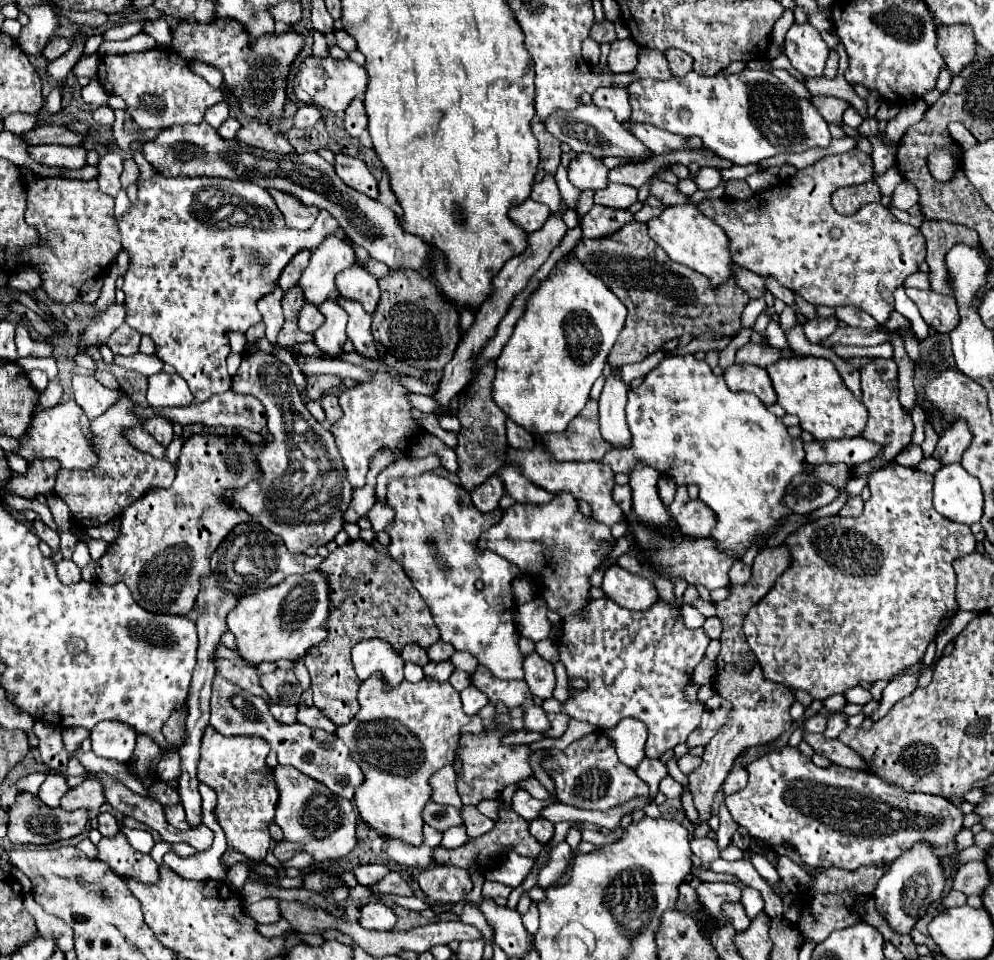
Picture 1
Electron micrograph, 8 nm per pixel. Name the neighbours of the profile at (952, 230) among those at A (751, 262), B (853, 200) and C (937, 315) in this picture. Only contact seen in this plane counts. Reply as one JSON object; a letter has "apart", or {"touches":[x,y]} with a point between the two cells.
{"A":{"touches":[925,242]},"B":"apart","C":{"touches":[940,292]}}

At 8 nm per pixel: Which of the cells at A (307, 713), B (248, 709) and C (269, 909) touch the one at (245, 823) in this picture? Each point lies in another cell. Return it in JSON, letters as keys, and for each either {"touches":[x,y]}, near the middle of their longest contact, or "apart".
{"A":"apart","B":{"touches":[242,734]},"C":"apart"}

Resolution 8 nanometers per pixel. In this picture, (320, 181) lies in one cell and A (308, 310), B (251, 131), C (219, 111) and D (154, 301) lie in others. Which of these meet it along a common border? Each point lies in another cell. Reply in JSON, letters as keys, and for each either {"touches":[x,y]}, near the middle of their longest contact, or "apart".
{"A":"apart","B":{"touches":[263,149]},"C":{"touches":[209,124]},"D":{"touches":[215,176]}}

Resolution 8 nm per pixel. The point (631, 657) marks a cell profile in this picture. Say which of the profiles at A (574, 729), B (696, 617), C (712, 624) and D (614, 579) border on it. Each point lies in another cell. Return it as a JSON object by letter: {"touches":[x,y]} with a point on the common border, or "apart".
{"A":{"touches":[585,721]},"B":{"touches":[685,623]},"C":{"touches":[706,633]},"D":{"touches":[627,607]}}

